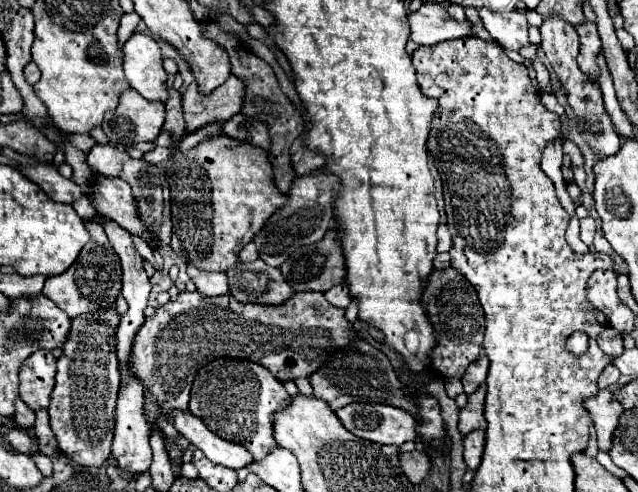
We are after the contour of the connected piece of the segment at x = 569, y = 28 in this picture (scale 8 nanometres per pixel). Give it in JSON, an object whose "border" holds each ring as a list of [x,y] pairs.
{"border":[[[547,17],[541,25],[541,49],[545,51],[557,79],[561,81],[563,89],[565,89],[565,95],[567,95],[567,103],[571,105],[571,109],[575,111],[575,127],[585,133],[585,143],[595,151],[595,155],[599,159],[603,157],[611,157],[617,153],[619,145],[621,145],[621,139],[619,139],[619,133],[615,131],[605,107],[603,107],[603,97],[601,97],[601,89],[597,83],[591,83],[591,77],[587,77],[579,65],[577,65],[577,55],[579,55],[579,37],[577,37],[577,31],[571,23],[563,21],[561,17]]]}

